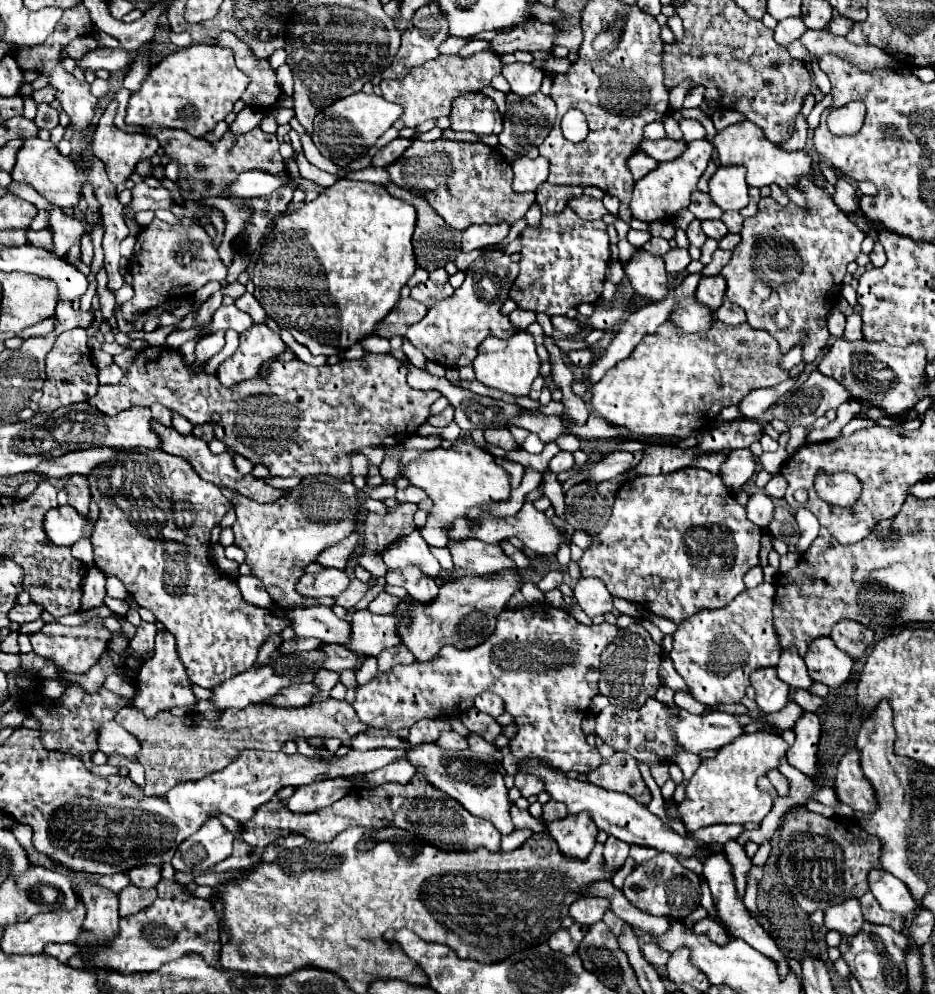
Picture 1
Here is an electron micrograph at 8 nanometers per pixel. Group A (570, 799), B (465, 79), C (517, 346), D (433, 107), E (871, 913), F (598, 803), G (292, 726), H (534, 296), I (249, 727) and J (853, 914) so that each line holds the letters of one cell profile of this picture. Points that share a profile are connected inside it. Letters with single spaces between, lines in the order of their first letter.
A F
B D
C
E
G I
H
J

